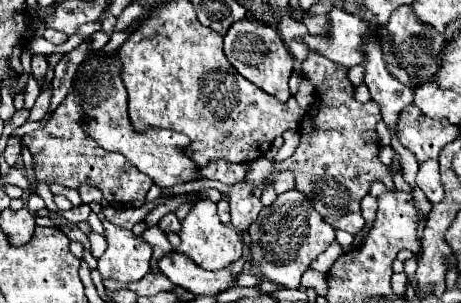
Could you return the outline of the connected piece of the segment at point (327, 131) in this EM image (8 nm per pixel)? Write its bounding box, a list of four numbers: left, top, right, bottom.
[254,52,400,234]

